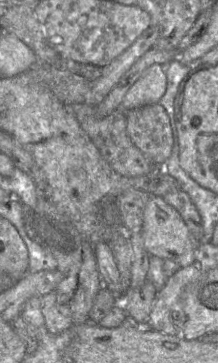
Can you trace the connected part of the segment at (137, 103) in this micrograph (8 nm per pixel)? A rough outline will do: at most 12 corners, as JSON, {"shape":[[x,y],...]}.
{"shape":[[153,64],[128,89],[121,109],[159,103],[167,87],[165,67]]}

